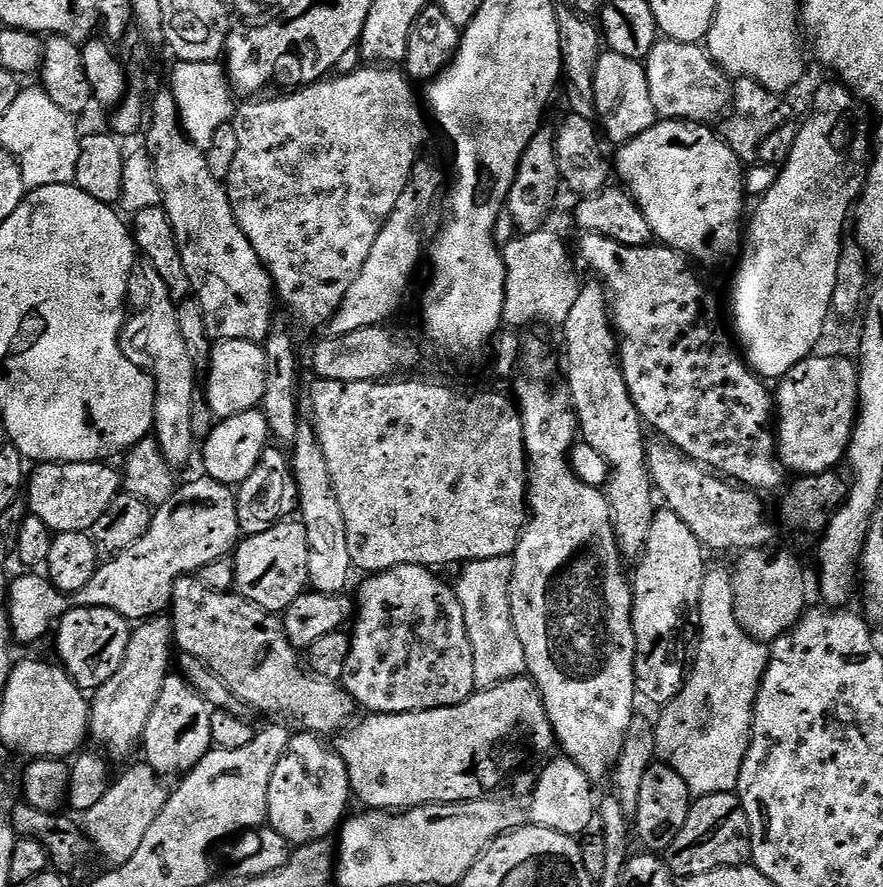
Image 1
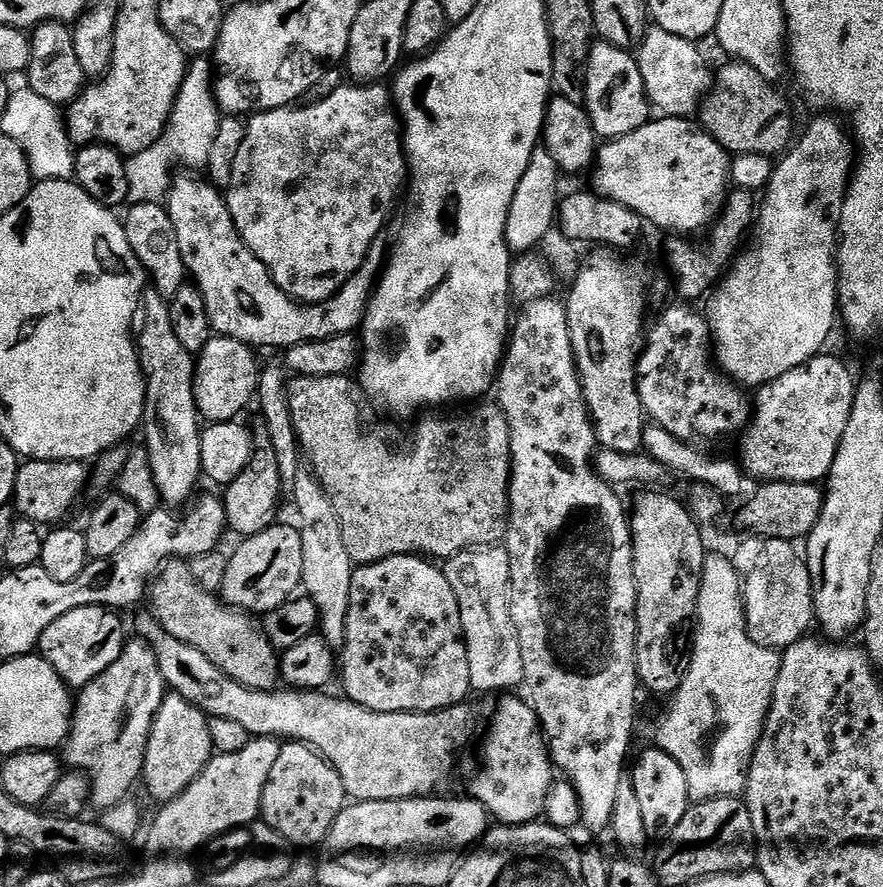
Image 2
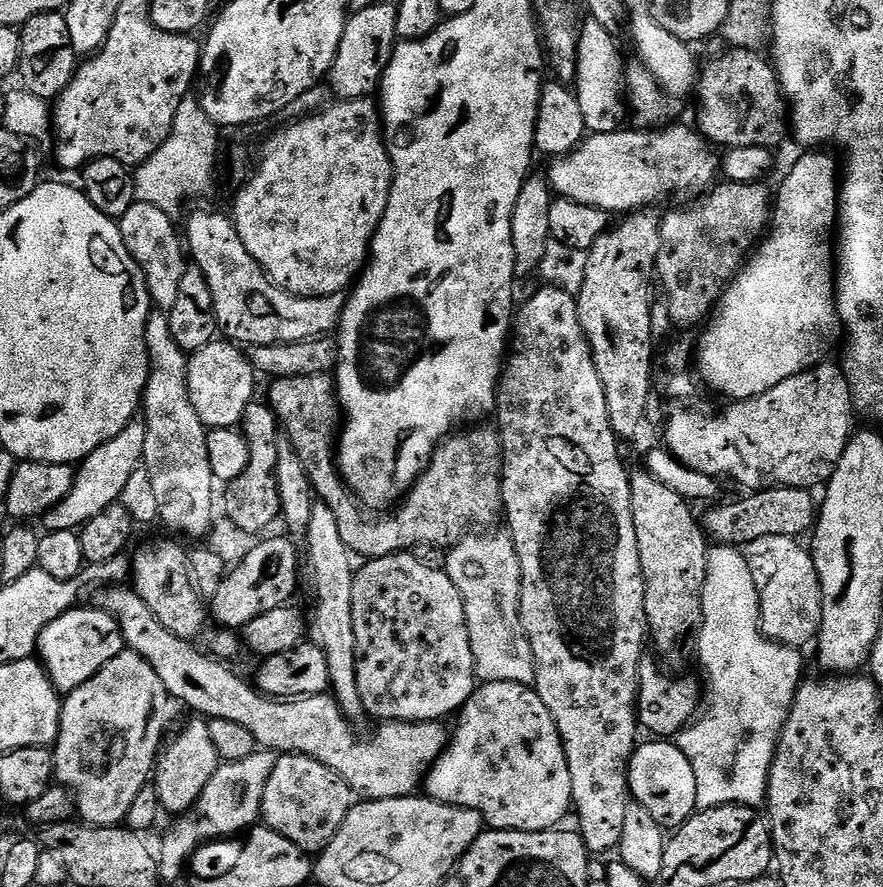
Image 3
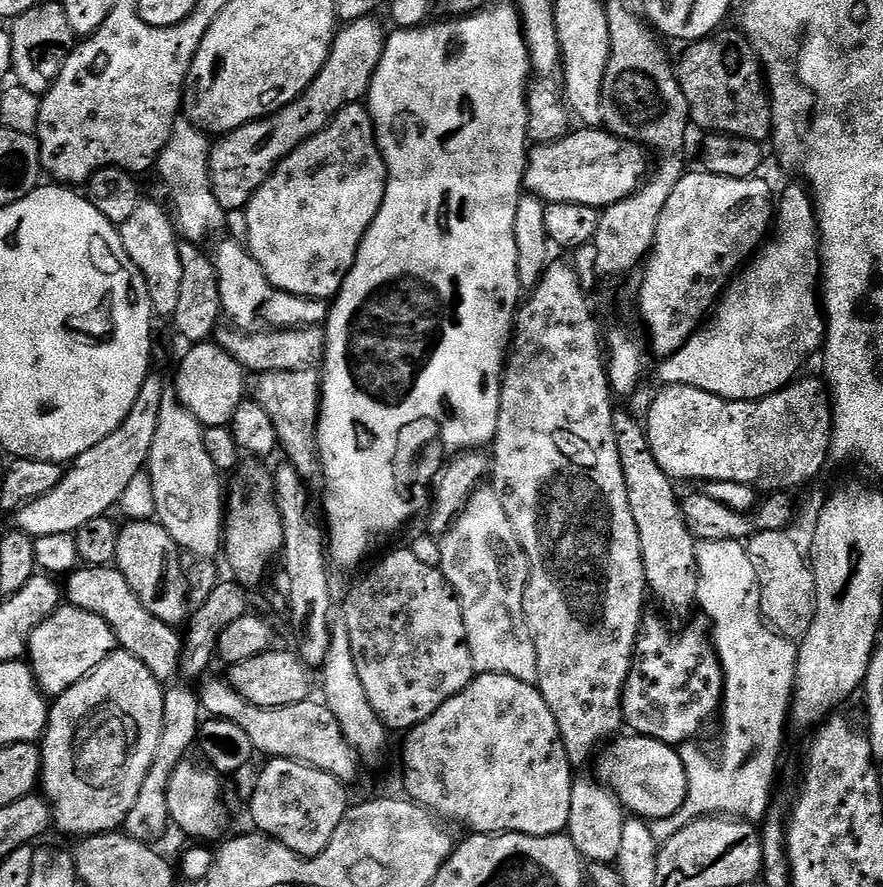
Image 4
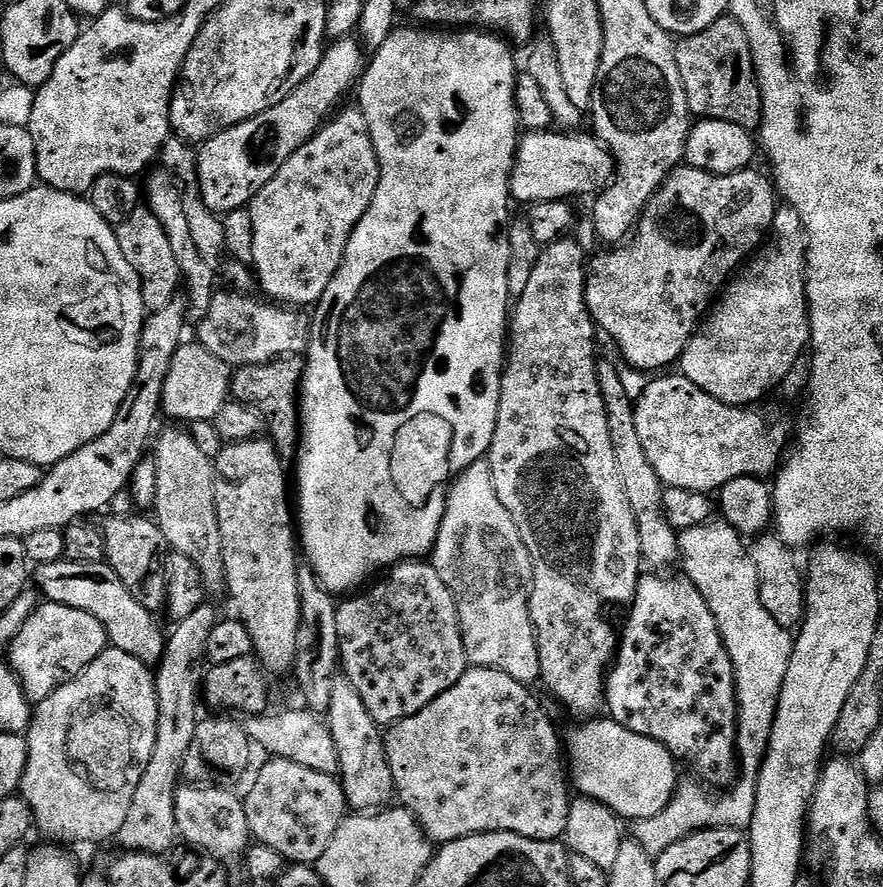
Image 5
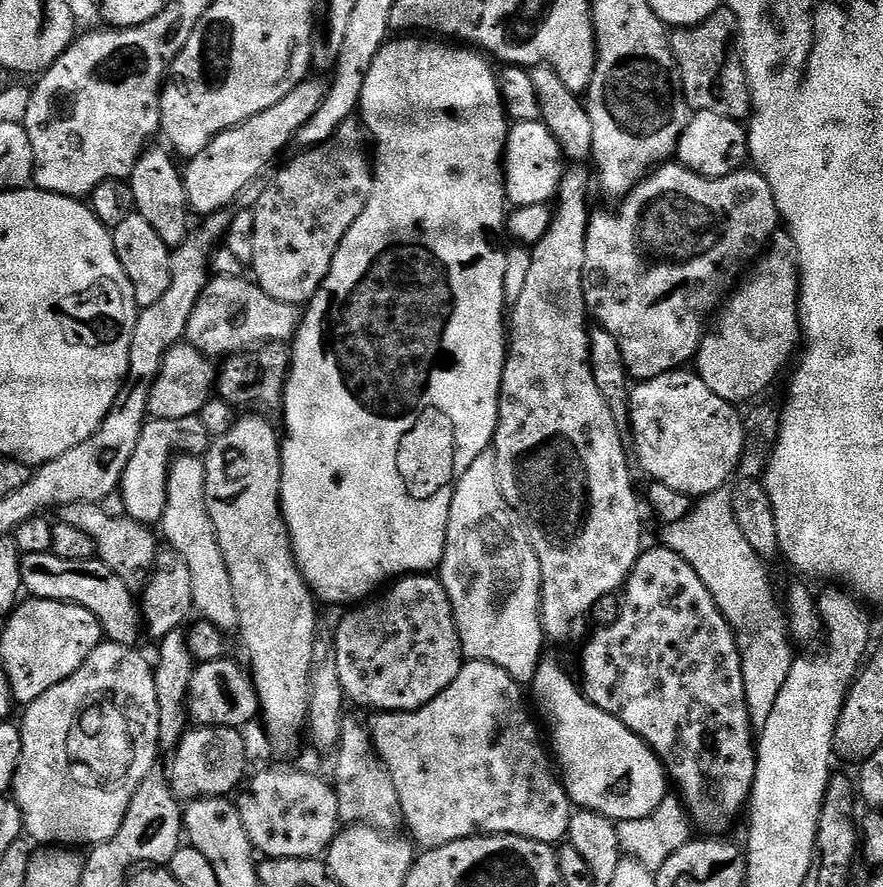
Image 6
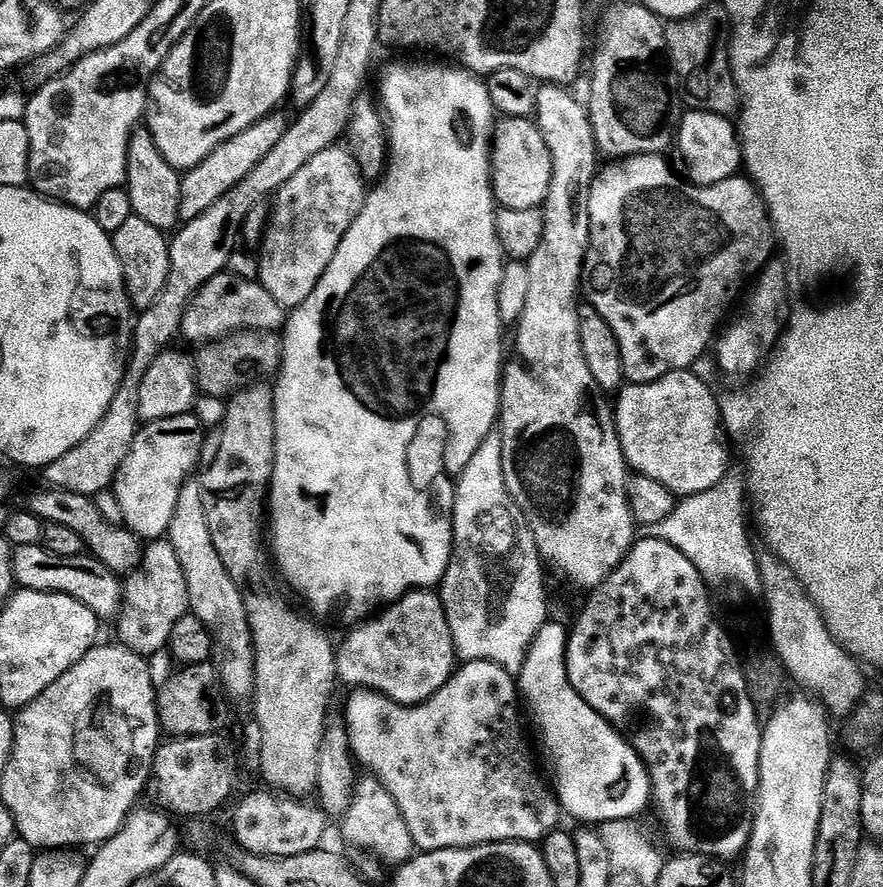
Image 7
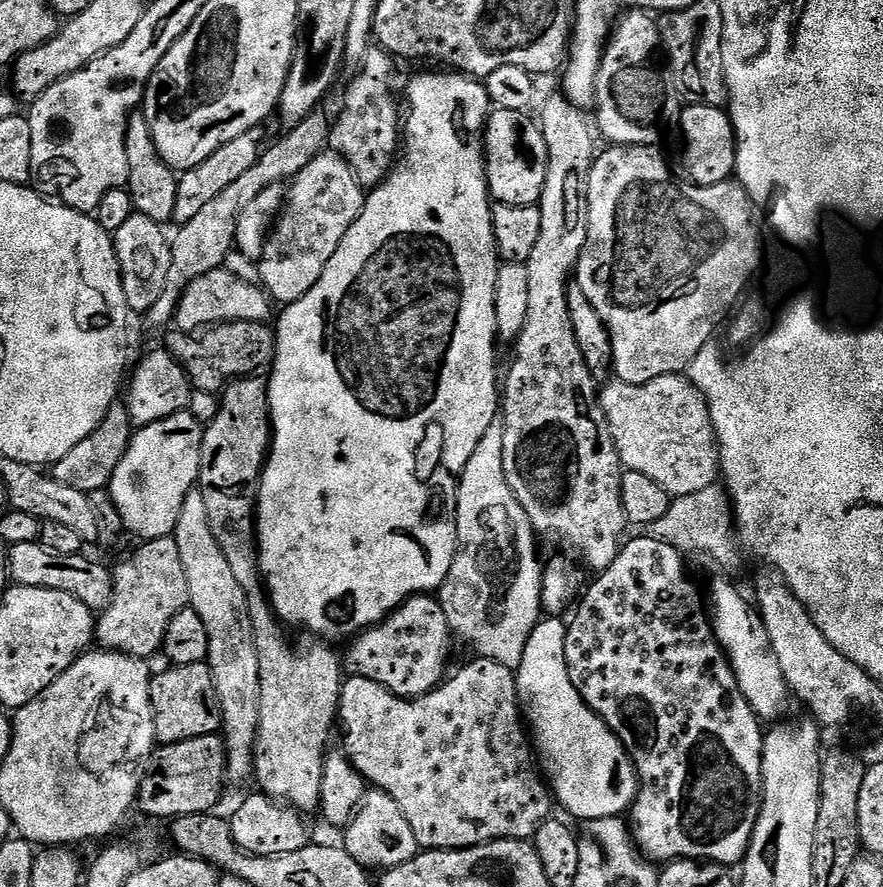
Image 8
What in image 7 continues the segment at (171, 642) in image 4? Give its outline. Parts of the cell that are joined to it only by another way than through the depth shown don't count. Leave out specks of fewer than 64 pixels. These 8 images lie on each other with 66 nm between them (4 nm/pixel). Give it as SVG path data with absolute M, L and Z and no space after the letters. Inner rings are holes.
M40 544L22 546L17 548L14 554L14 574L21 589L29 592L64 594L82 602L82 606L94 610L94 614L104 622L108 622L111 616L113 619L122 607L121 577L91 554L66 558L49 552Z

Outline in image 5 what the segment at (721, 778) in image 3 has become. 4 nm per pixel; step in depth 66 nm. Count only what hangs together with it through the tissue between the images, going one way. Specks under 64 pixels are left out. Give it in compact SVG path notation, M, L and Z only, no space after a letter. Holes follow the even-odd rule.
M709 522L679 533L679 538L683 575L692 581L702 598L706 598L736 671L736 755L740 773L736 783L719 795L699 783L681 783L662 814L639 821L635 825L634 839L653 858L705 828L751 829L756 780L770 746L770 734L774 730L778 700L782 684L786 682L794 643L793 633L779 625L763 605L758 570L735 528L723 522Z

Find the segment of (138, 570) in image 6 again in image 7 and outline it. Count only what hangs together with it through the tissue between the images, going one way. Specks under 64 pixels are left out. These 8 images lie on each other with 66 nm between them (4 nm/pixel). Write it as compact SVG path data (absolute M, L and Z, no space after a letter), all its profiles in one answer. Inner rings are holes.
M52 488L48 492L40 492L33 498L30 511L40 517L45 524L66 526L78 533L84 540L85 549L117 574L131 574L140 567L142 541L130 529L107 521L99 512L95 499L77 492L66 492L62 488Z

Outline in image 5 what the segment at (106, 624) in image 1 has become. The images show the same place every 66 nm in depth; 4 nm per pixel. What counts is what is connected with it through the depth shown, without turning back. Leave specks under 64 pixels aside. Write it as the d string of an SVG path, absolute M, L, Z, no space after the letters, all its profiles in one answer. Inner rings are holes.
M40 602L8 647L6 663L20 679L25 696L33 705L38 705L50 698L58 686L82 674L107 647L108 635L98 618L86 614L86 610L74 610L74 606Z

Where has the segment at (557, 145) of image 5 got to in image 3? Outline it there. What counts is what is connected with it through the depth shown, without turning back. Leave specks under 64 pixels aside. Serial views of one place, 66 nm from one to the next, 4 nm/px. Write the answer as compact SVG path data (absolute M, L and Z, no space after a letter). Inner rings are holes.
M675 124L659 130L617 130L585 135L572 152L551 161L546 171L548 187L557 197L601 208L609 214L647 209L655 200L666 199L671 192L699 193L717 179L717 157L712 157L709 141L695 127Z

